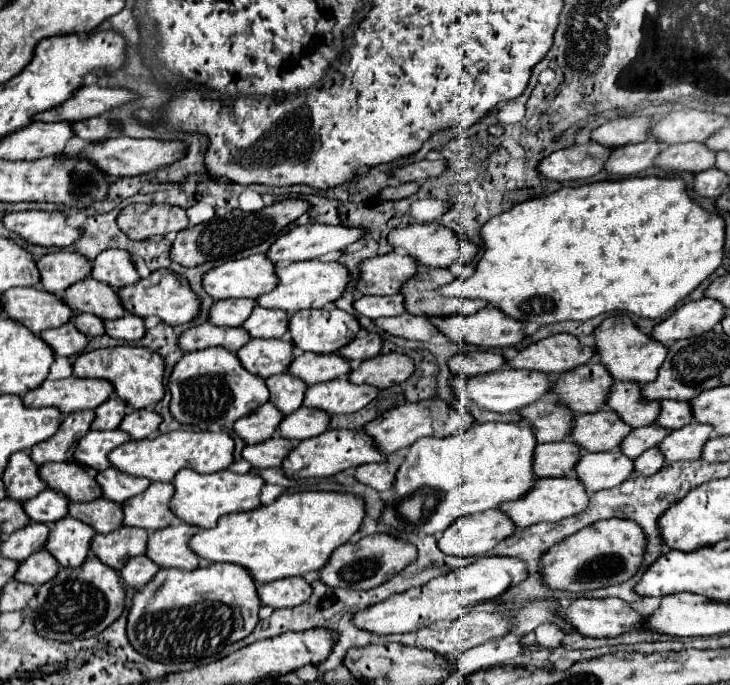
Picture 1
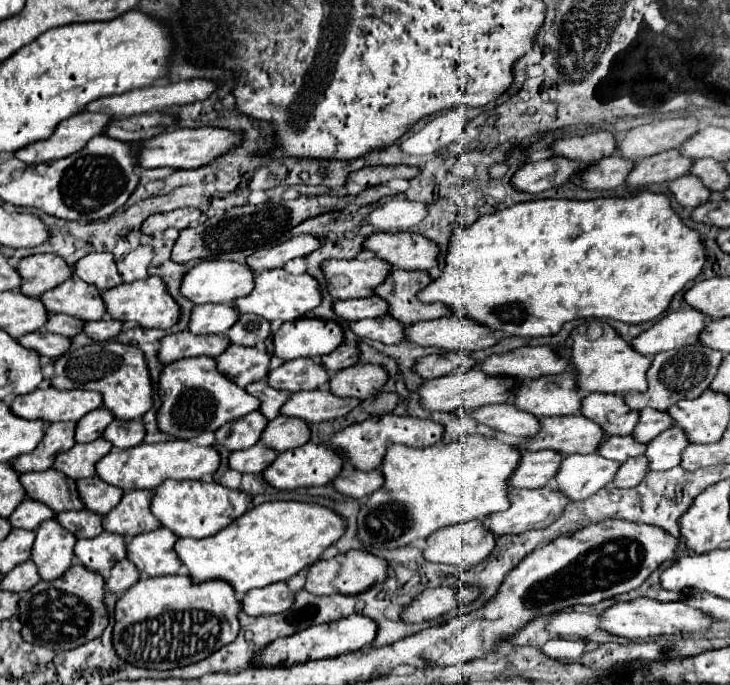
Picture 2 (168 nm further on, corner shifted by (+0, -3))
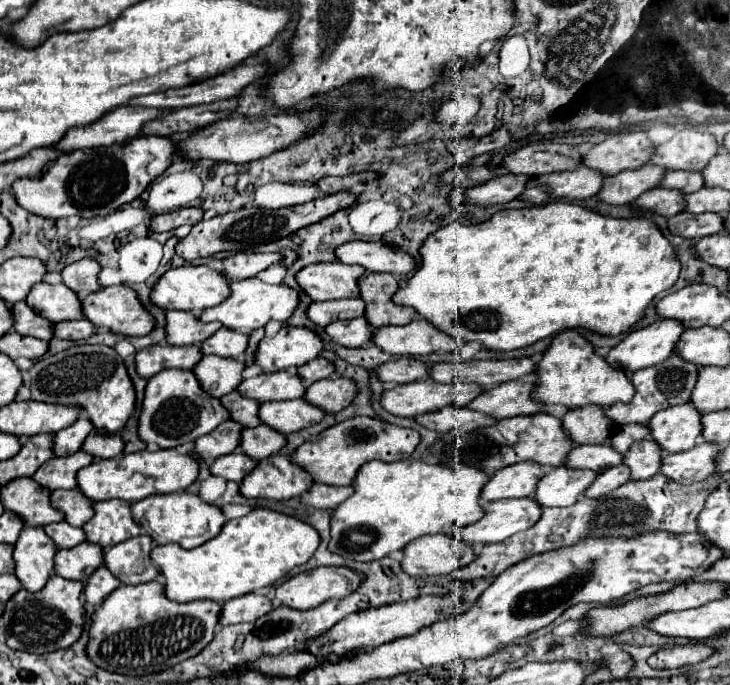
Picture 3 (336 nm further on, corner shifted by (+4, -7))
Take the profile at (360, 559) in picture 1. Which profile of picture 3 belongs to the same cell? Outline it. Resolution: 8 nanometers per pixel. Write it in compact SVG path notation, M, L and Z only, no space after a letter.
M314 568L284 580L276 588L282 606L310 610L330 598L348 596L360 586L360 576L348 568Z

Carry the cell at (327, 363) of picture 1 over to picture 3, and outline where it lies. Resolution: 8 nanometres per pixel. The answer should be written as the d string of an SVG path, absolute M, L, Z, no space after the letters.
M274 372L242 380L236 390L242 396L254 398L258 402L274 402L274 400L302 398L306 388L296 372Z

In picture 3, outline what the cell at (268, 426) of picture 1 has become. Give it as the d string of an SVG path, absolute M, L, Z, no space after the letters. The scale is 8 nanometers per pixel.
M222 422L216 430L212 430L206 436L200 436L194 442L194 452L202 460L214 460L218 456L224 456L228 452L234 452L240 446L240 426L236 422Z

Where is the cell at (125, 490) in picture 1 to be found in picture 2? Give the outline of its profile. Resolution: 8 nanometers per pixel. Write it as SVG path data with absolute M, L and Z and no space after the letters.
M98 476L82 478L76 484L80 490L80 496L84 498L86 508L96 514L102 514L102 516L108 514L108 510L112 510L116 504L120 504L120 498L124 496L124 490L106 484Z

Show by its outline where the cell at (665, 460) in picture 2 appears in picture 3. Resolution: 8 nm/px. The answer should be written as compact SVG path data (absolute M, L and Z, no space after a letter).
M644 438L640 442L634 442L628 452L624 454L622 464L630 468L632 480L646 480L652 478L660 470L660 446L652 444L650 438Z

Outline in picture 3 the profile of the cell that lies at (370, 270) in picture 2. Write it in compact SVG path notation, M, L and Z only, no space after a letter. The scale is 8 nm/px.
M342 262L310 264L296 272L298 286L312 300L336 300L336 298L358 298L356 278L364 274L362 266L348 266Z

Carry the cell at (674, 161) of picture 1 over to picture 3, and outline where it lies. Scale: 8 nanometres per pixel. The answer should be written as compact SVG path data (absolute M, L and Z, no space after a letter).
M646 164L636 170L622 170L614 176L606 176L596 196L606 204L630 204L640 194L656 188L662 174L666 174L666 170L660 170L660 166Z

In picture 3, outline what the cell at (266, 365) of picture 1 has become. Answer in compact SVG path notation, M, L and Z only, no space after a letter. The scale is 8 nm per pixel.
M204 356L192 368L202 390L212 398L220 398L232 392L242 380L242 370L244 364L232 358L204 358Z

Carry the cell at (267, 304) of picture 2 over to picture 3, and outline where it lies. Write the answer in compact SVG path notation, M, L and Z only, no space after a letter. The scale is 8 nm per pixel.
M248 278L248 280L232 280L230 282L230 296L220 302L218 306L206 308L200 312L200 322L220 322L224 328L230 328L234 332L250 334L256 328L266 326L270 320L284 322L290 318L298 304L298 294L296 290L282 286L282 284L264 284L258 278Z

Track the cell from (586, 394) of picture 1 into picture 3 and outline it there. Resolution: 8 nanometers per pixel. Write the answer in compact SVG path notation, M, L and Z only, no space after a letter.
M504 382L500 386L494 386L492 390L478 394L470 404L466 404L466 408L480 410L496 420L516 414L534 414L542 408L542 404L532 400L532 388L532 382Z

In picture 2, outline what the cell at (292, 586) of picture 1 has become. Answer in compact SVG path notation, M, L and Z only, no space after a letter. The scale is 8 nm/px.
M276 582L260 590L250 590L242 598L242 610L250 616L280 614L280 612L286 612L294 604L294 598L296 594L288 588L286 582Z

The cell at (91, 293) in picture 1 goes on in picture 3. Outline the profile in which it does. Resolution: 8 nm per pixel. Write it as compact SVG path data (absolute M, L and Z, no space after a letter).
M38 282L32 286L30 294L26 296L26 304L40 316L48 318L50 322L64 322L82 318L80 314L80 298L64 284L46 284Z

